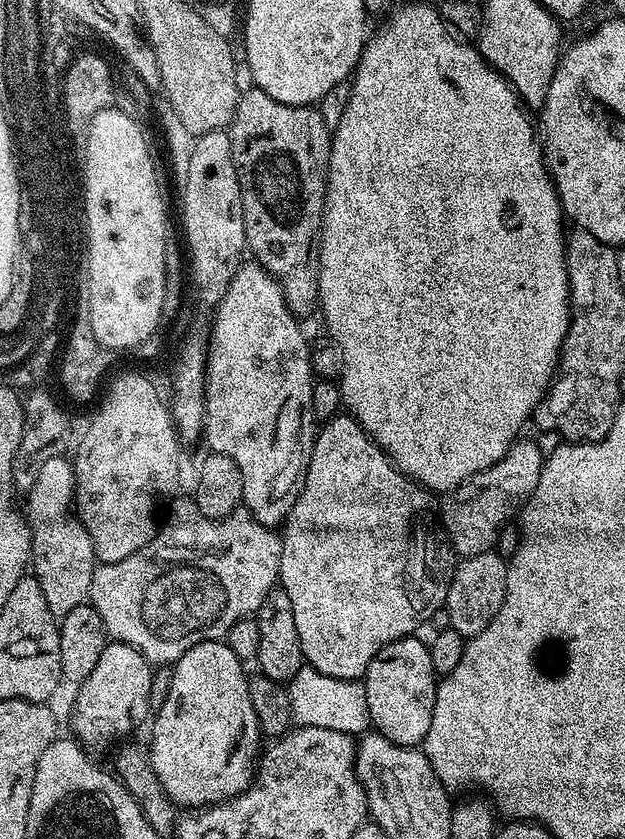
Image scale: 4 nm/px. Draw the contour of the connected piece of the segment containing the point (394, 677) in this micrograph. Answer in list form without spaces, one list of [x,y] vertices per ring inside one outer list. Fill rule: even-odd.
[[[411,635],[390,642],[373,658],[362,677],[371,727],[398,747],[423,745],[434,714],[438,677],[430,662],[428,644],[416,639]]]

